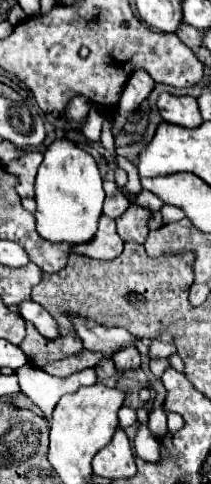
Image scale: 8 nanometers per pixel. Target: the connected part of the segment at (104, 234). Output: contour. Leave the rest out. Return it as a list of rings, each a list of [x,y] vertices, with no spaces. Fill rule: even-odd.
[[[101,215],[99,229],[97,229],[95,237],[91,239],[91,243],[73,245],[71,251],[93,257],[93,259],[115,259],[115,255],[119,255],[123,251],[123,241],[115,231],[115,221],[107,215]]]

